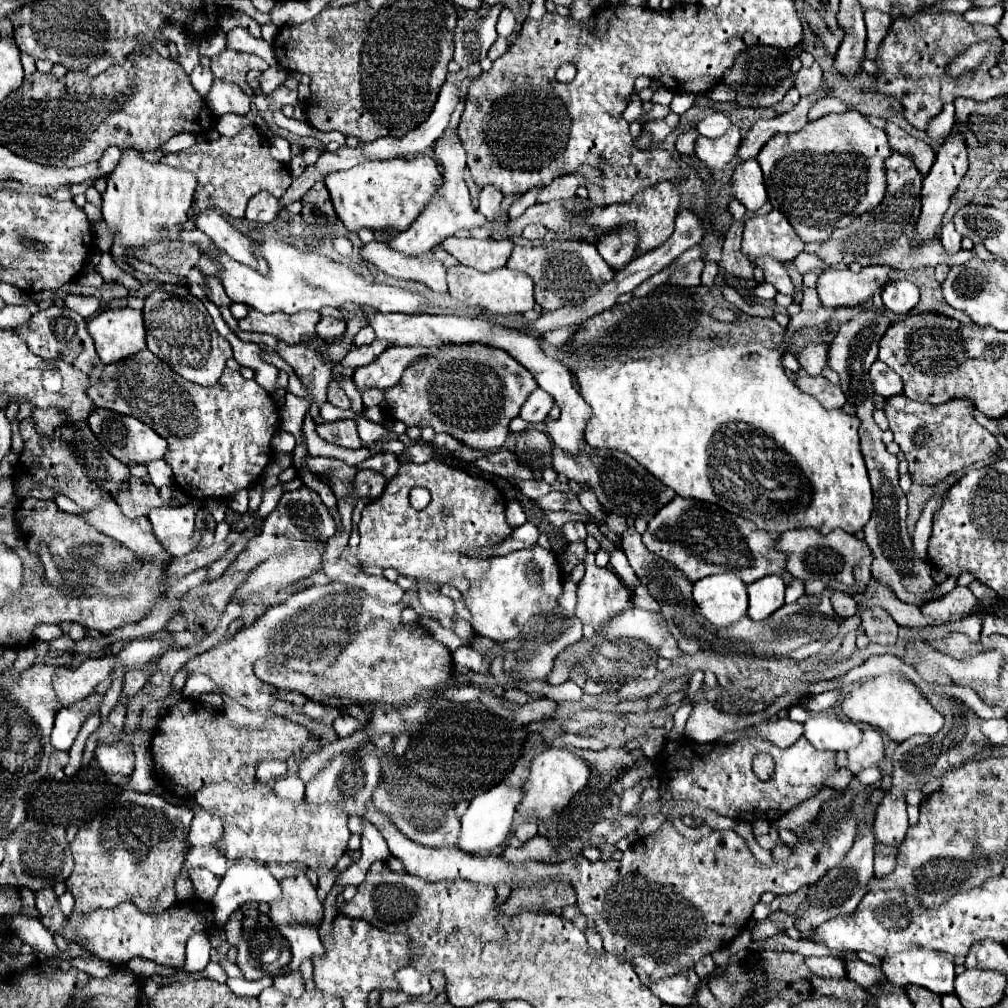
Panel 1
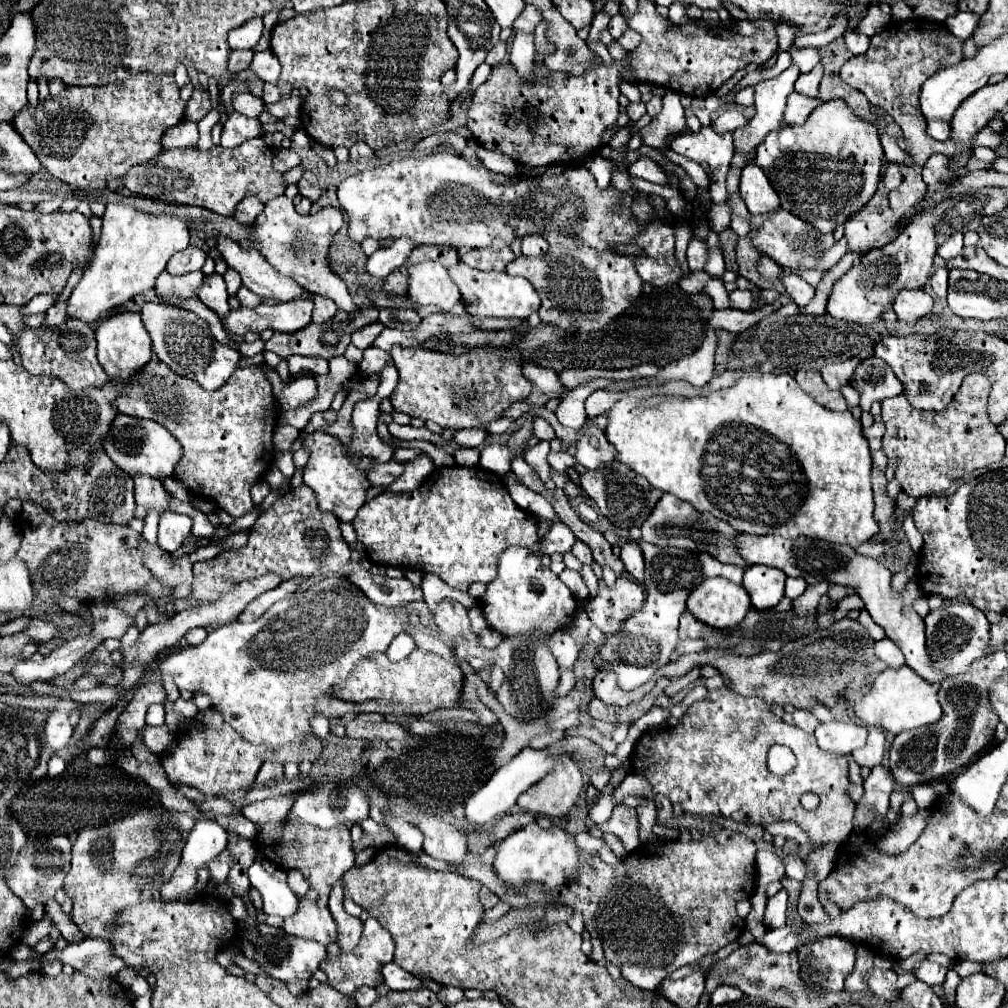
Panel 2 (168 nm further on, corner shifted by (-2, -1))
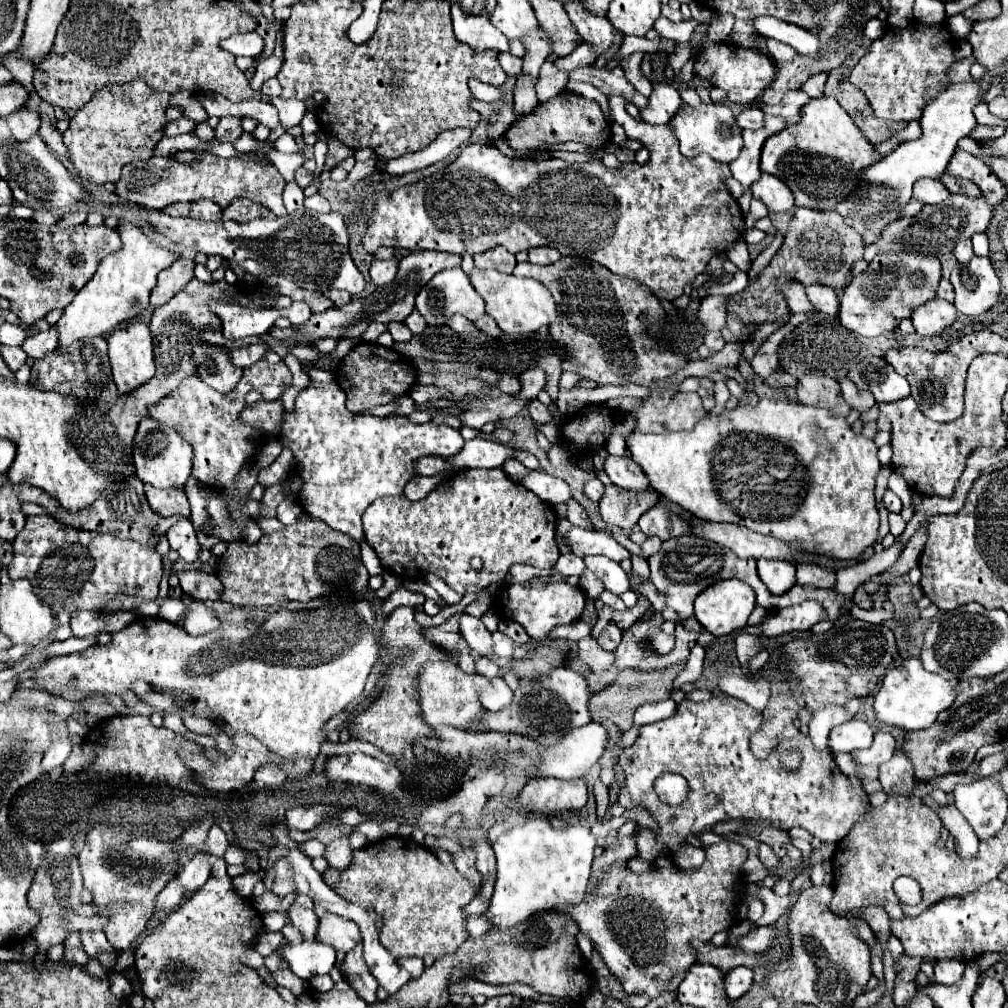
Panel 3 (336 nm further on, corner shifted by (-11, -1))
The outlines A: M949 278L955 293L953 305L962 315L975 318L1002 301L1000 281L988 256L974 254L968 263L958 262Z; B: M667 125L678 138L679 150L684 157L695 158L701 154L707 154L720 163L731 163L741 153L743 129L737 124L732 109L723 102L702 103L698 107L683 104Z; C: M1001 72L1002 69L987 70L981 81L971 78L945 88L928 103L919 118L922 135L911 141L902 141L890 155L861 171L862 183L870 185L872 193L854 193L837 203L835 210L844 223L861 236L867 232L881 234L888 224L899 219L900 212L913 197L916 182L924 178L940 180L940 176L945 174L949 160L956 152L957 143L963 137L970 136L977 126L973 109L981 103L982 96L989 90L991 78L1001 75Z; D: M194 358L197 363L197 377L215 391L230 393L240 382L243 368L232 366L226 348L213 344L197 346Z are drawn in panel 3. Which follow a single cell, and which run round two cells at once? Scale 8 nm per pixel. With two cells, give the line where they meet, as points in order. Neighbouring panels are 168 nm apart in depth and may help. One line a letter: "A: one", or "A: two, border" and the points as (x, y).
A: one
B: one
C: one
D: one

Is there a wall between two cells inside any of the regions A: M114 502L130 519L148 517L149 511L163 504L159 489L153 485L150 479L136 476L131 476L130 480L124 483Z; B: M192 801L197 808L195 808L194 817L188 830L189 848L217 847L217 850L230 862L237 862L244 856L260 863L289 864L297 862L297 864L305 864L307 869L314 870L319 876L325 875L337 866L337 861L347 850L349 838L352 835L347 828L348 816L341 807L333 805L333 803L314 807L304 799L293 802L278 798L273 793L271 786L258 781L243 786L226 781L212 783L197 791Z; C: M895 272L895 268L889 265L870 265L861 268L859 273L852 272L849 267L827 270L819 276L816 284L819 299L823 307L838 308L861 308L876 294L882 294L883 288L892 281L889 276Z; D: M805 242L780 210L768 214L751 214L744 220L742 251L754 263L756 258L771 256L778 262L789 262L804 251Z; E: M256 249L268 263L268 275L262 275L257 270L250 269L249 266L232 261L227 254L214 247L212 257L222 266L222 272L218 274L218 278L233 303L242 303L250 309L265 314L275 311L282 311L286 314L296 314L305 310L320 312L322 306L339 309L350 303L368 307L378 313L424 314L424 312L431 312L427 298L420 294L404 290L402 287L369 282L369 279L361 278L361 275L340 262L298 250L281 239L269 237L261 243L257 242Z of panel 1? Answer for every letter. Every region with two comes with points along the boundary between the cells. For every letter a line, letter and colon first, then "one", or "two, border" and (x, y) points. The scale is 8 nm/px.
A: one
B: two, border (197, 807), (212, 810), (221, 820), (223, 833), (216, 846)
C: one
D: one
E: one

